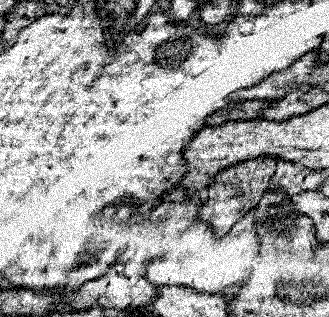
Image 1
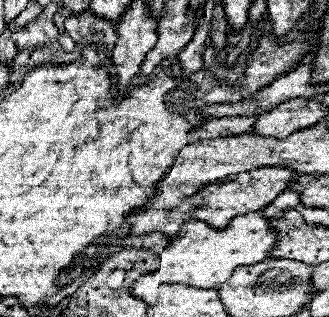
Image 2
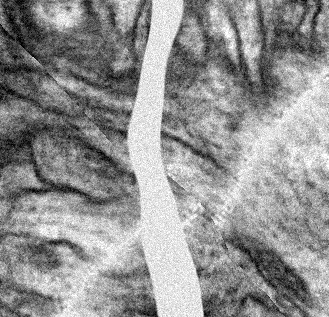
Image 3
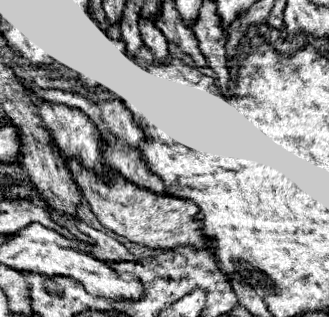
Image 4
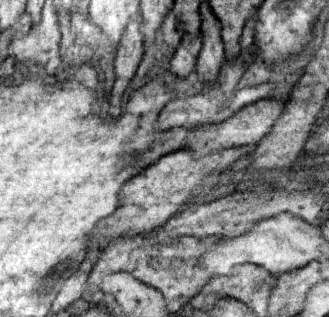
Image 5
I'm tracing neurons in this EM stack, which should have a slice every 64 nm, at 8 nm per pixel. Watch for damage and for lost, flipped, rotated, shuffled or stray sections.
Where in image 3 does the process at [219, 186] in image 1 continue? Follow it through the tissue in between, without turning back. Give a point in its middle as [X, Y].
[69, 166]

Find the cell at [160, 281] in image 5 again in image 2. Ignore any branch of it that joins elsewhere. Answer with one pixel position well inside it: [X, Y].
[106, 302]

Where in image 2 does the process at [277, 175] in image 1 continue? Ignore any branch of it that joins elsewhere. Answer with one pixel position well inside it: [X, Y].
[325, 193]

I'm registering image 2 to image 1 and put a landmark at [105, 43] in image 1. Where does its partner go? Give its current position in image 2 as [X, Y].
[116, 81]

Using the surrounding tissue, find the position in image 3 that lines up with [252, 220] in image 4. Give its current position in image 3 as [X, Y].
[292, 225]

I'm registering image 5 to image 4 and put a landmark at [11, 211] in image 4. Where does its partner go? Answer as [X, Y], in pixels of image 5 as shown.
[306, 201]

